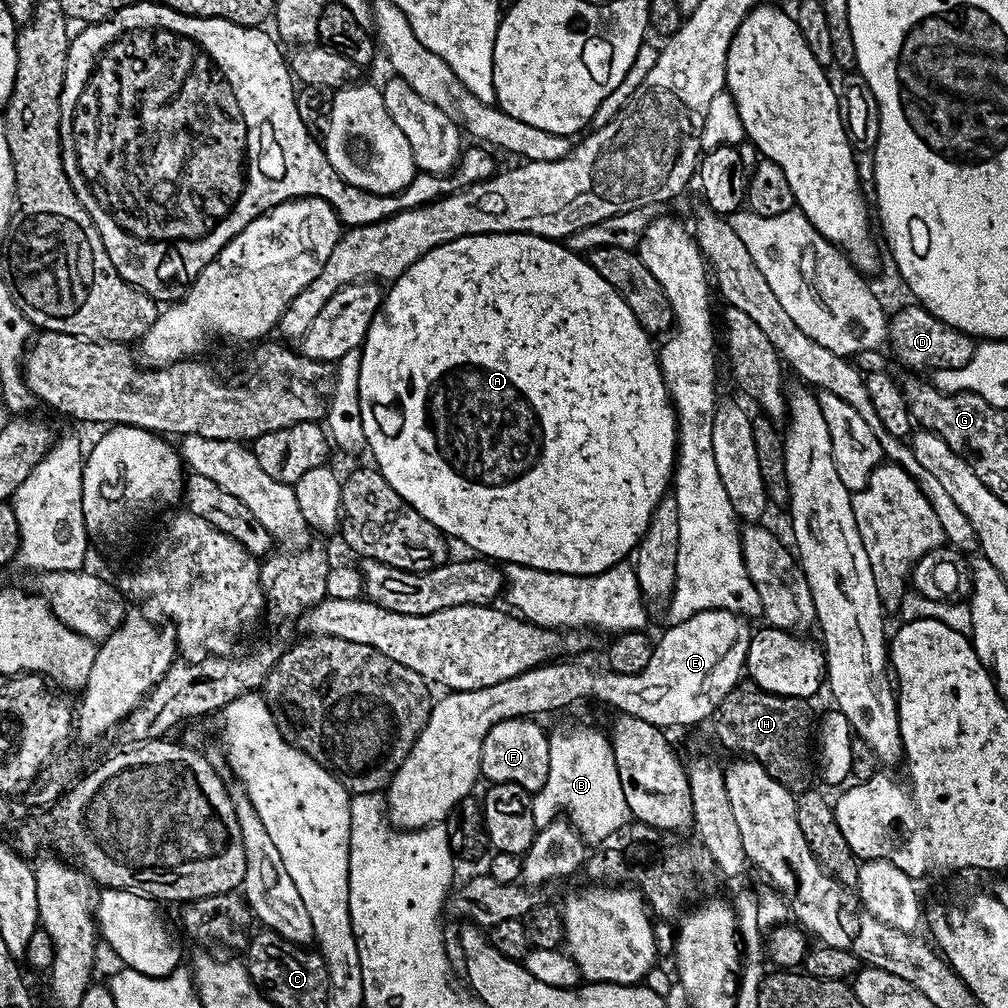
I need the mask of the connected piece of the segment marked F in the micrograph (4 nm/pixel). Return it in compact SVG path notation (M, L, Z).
M532 718L500 720L486 734L480 751L480 775L488 784L514 782L535 794L550 774L549 733L543 732Z

